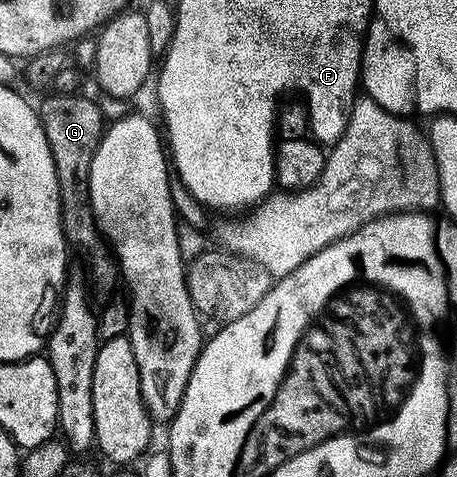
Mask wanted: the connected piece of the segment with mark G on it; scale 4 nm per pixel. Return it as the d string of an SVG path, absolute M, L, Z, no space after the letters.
M55 92L49 96L38 105L38 112L46 143L50 147L50 155L54 159L64 239L73 250L84 248L84 257L88 260L87 272L93 273L93 277L90 277L91 288L108 289L112 285L108 268L113 268L114 257L109 246L98 236L88 208L88 172L94 151L106 128L106 120L104 121L103 115L100 114L99 107L88 97Z

